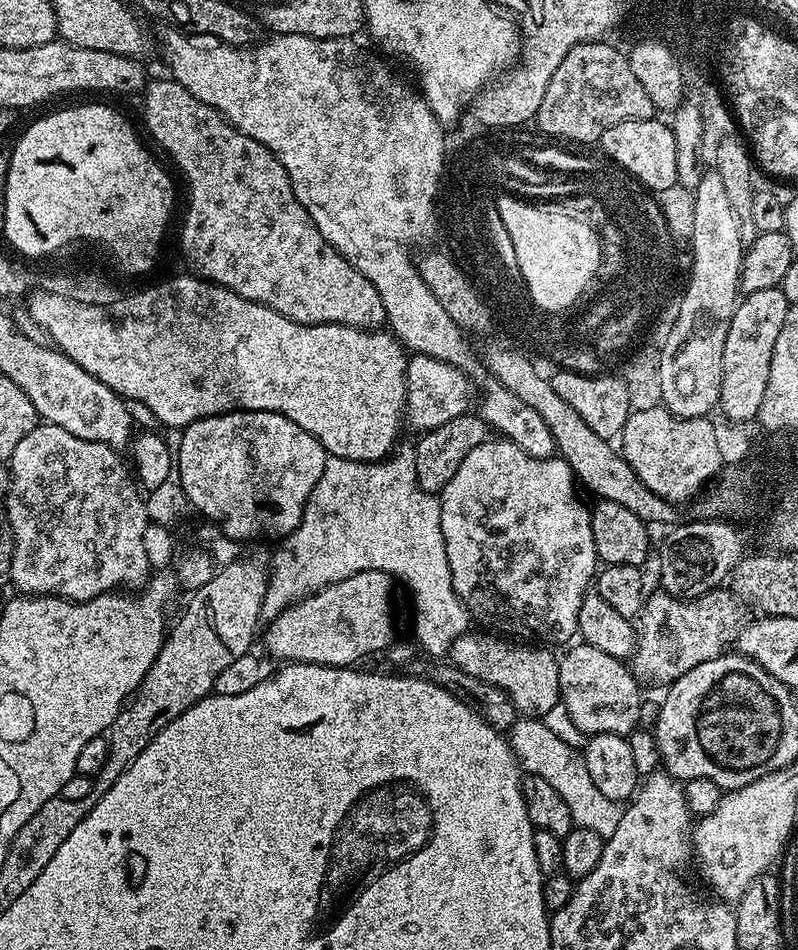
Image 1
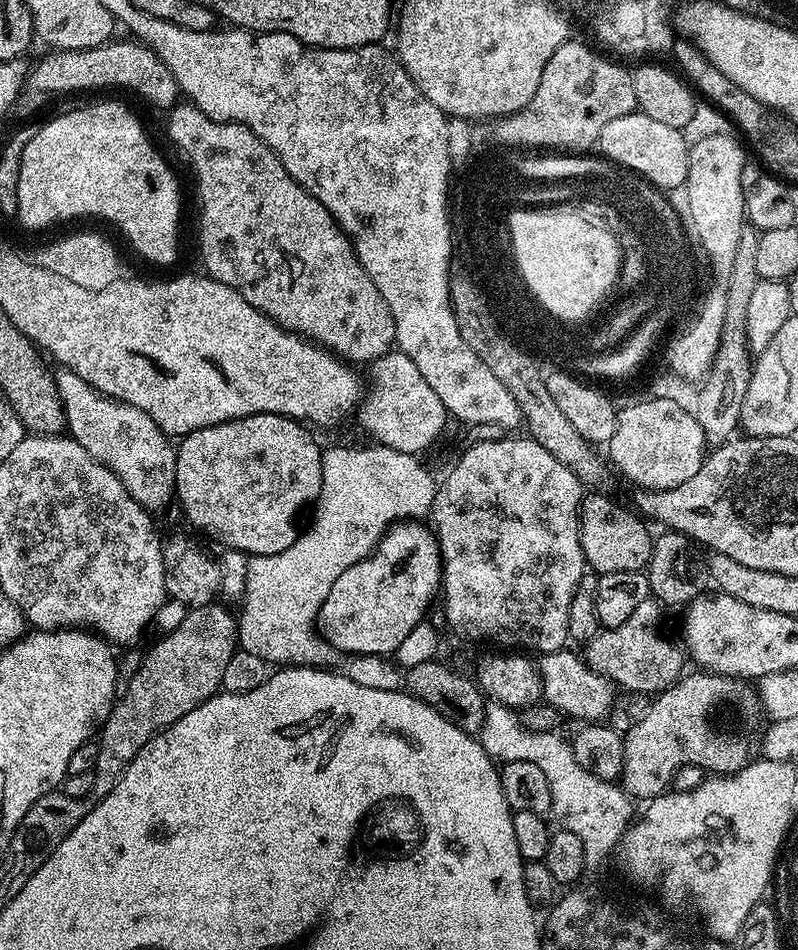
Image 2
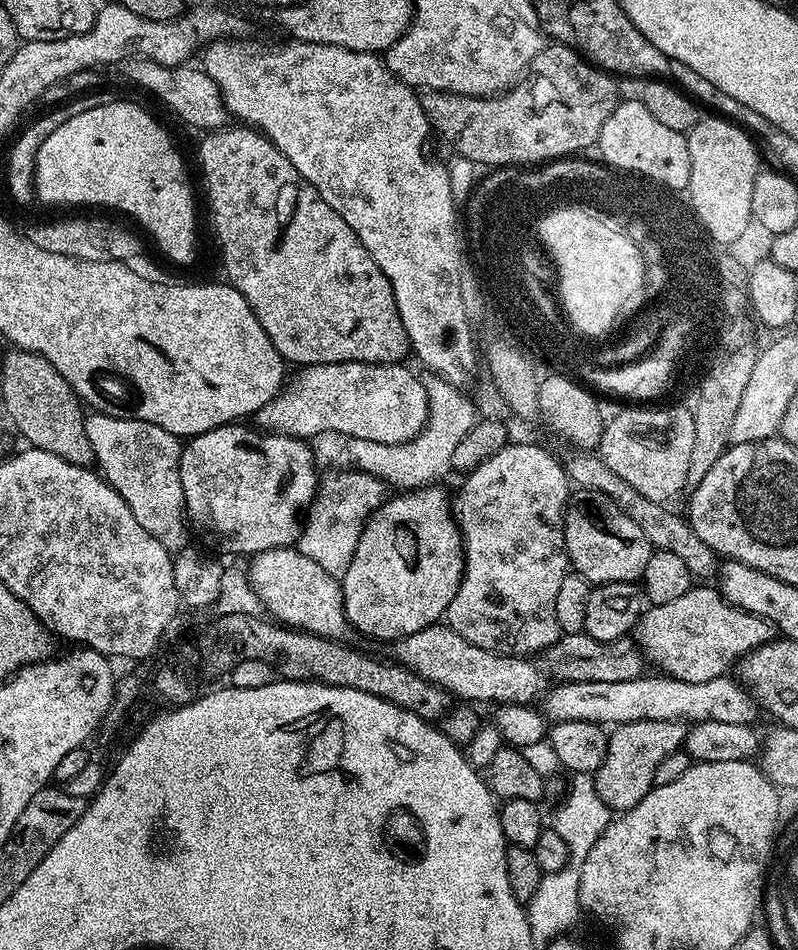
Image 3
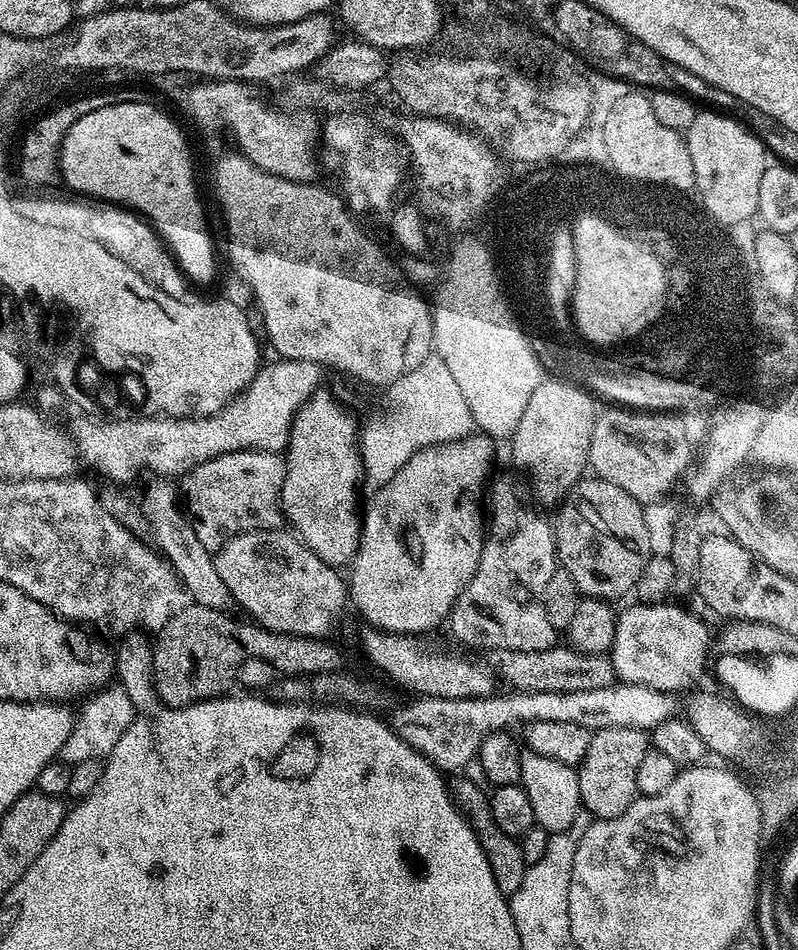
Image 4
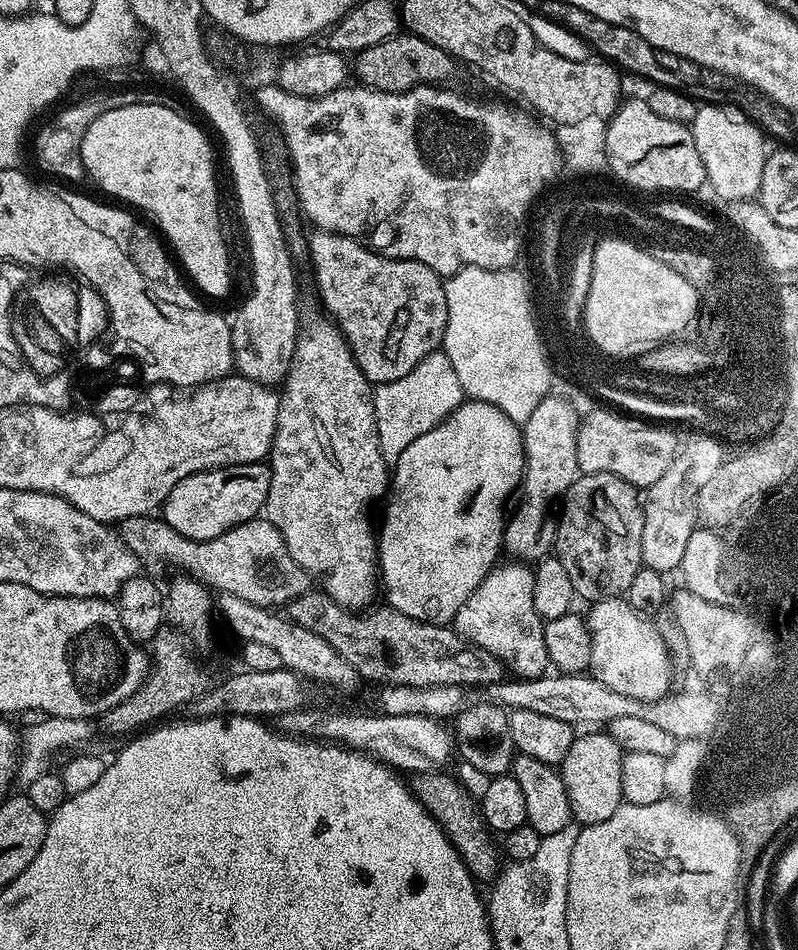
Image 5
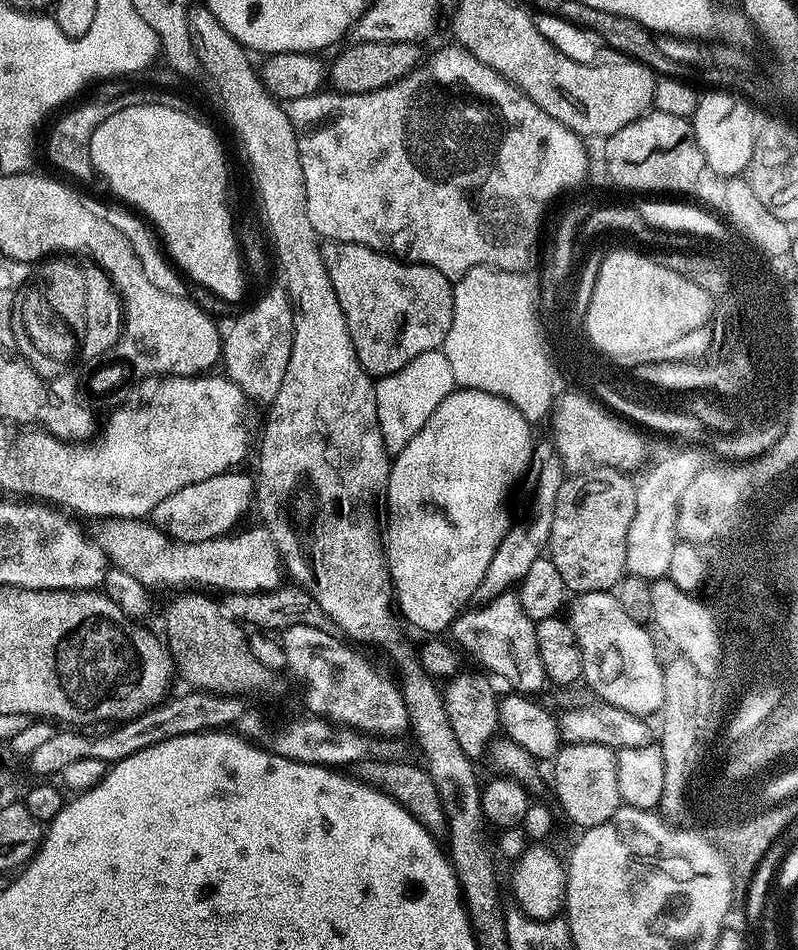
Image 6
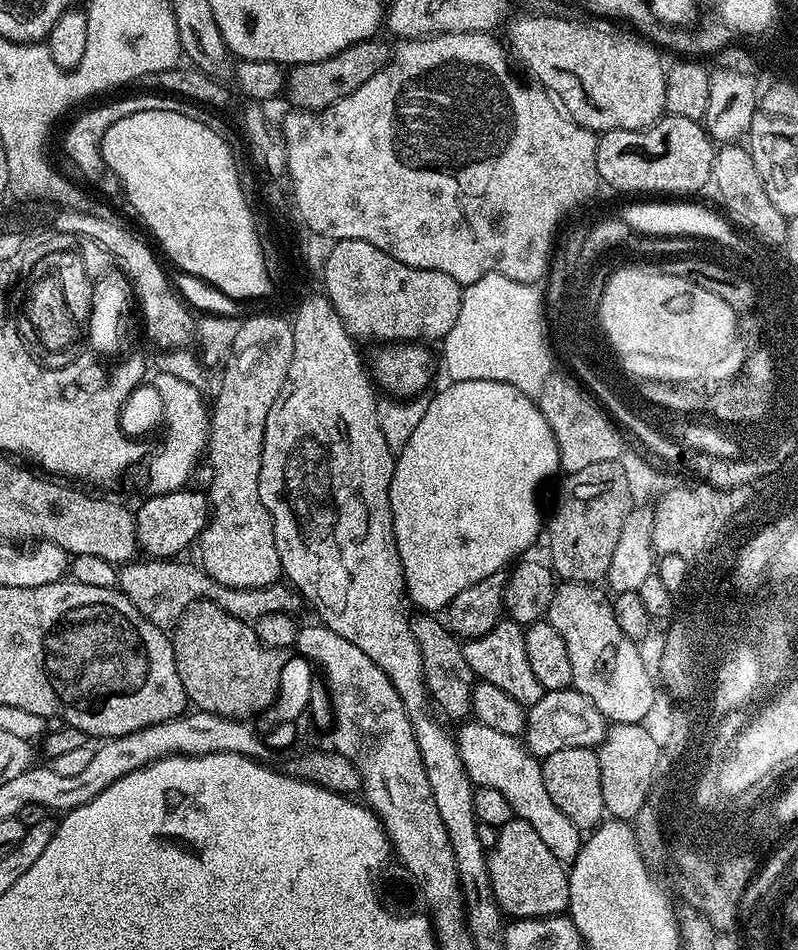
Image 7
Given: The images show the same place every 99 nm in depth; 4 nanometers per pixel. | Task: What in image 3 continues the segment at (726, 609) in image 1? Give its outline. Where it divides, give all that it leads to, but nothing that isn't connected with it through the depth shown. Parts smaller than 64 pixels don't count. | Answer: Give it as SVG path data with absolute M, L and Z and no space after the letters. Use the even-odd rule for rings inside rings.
M584 631L561 635L558 642L544 649L542 660L547 671L562 682L630 682L646 672L646 657L635 639L598 642Z

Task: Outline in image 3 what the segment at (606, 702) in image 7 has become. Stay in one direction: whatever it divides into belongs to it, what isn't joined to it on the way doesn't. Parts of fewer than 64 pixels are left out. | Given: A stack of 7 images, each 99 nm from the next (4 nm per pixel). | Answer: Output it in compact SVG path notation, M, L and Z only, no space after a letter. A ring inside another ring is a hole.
M693 586L686 590L686 594L682 594L682 598L674 598L674 602L666 602L665 604L658 604L649 607L647 611L641 615L638 621L638 627L635 629L634 636L639 642L641 649L649 661L652 660L657 664L659 671L661 673L672 676L674 679L680 679L682 682L686 683L700 683L708 682L710 679L718 678L719 676L725 675L729 671L728 667L735 665L737 661L743 658L748 652L752 652L756 648L762 647L762 645L767 644L769 640L773 639L774 628L773 625L769 624L763 616L756 616L752 612L747 612L741 608L736 608L730 601L725 600L723 596L720 595L719 591L715 587L708 588L712 586Z

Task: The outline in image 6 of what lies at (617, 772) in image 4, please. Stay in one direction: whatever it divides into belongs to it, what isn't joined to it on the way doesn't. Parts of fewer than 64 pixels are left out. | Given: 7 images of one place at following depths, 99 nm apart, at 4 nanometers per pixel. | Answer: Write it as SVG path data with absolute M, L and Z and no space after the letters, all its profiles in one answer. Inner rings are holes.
M565 743L550 761L552 767L552 788L556 791L556 800L560 808L577 824L577 829L602 826L622 806L616 774L616 752L598 744Z

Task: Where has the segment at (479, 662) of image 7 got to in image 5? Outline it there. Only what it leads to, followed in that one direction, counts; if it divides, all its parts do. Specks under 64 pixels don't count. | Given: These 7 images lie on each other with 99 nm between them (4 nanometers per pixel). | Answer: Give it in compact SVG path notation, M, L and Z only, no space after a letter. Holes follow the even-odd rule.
M508 562L512 564L497 563L489 572L487 578L462 602L456 611L454 627L464 639L477 644L482 650L494 654L504 663L505 669L513 677L522 680L535 680L537 676L545 675L550 665L546 654L546 638L544 637L544 621L534 610L534 571L527 563Z

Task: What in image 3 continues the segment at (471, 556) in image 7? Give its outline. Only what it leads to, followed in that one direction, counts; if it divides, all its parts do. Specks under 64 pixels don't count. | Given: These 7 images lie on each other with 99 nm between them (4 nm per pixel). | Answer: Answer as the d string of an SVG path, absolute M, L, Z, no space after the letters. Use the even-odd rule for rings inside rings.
M416 486L406 492L404 490L401 496L389 495L384 503L372 513L372 516L364 524L362 534L358 538L358 546L354 550L354 558L350 558L350 566L345 570L342 577L342 591L344 594L344 613L349 622L352 623L353 629L357 633L365 632L368 636L373 636L376 640L388 640L395 642L401 640L404 636L414 634L426 626L437 623L447 613L450 602L460 585L460 579L464 577L464 545L460 535L459 523L452 511L450 496L443 492L438 486Z

